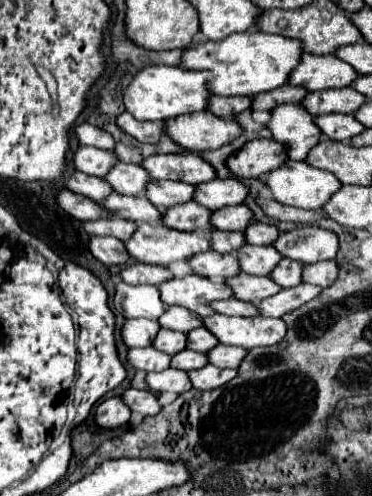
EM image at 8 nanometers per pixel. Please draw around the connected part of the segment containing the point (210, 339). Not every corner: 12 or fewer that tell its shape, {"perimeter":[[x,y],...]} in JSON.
{"perimeter":[[207,327],[187,333],[187,349],[207,353],[217,337]]}

